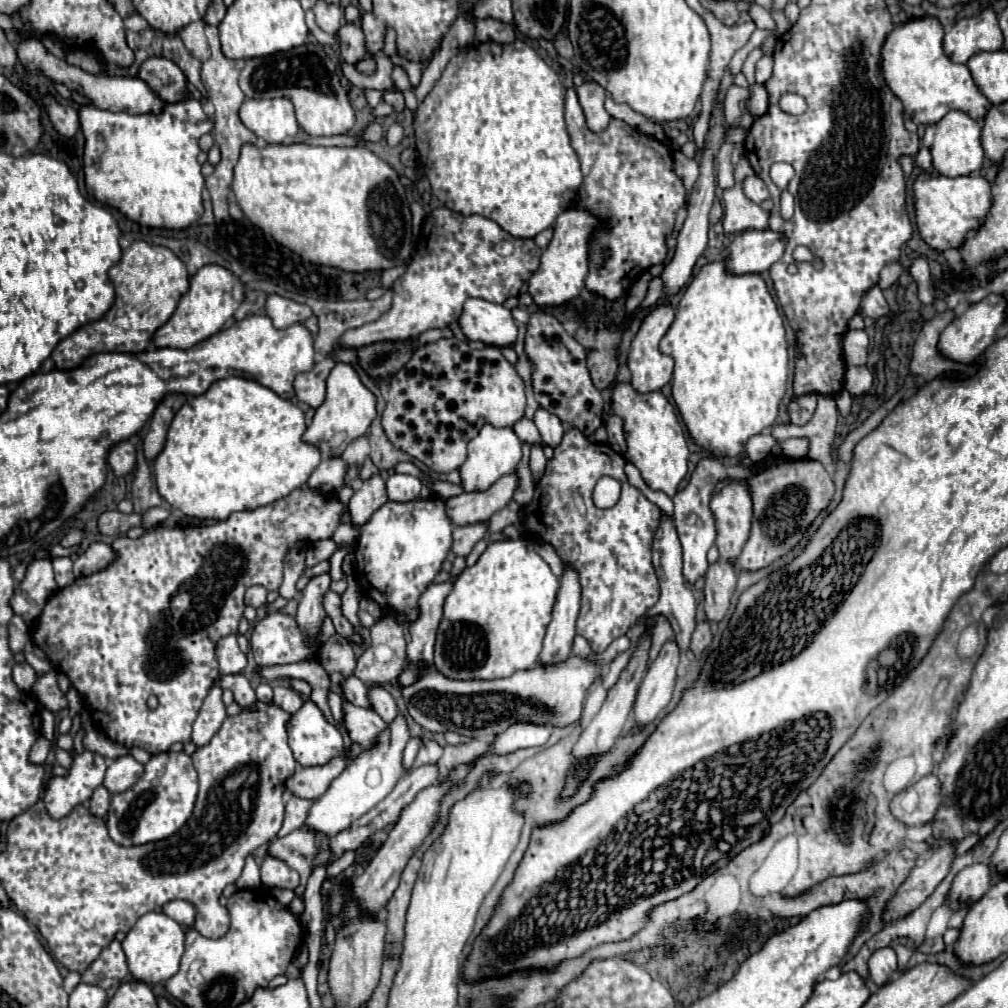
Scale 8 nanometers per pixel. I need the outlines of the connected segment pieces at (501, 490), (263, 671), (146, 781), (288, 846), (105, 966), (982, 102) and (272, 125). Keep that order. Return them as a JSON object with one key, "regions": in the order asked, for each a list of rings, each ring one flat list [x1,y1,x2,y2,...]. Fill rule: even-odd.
{"regions":[[[513,472,513,474,507,474,505,478,499,478,489,490,463,492,459,496,453,496,445,500,447,518,455,526,487,522,495,512,499,512,511,502,517,484,519,480,517,480,517,474]],[[305,660,305,662,297,662,297,664,283,664,283,666,273,666,273,668,261,668,257,666,255,668,257,674,265,680,277,680,277,678,283,678,283,676,289,676,289,678,303,678,307,680,313,690,315,690,315,704,323,710,325,718,329,722,335,724,333,716,331,716,331,710,327,706,327,692,331,688,329,684,329,678,327,678,327,672,323,670,321,664,313,662,313,660]],[[161,752,145,764,145,774,125,792,111,798,107,812,109,836,121,846,157,842,175,834,189,818,197,798,197,770,185,752]],[[301,828,301,830,295,830,293,834,287,834,285,838,271,840,267,856,283,860,289,868,301,874,301,886,295,890,297,898,301,898,307,878,311,874,311,862,317,852,319,852,319,846,315,842,315,834,307,828]],[[113,940,101,952,101,956,89,966,89,970,83,972,81,980,87,984,95,984,103,990,109,990,111,986,121,984,127,978,127,974,129,974,129,970,127,970,127,960,125,960,121,942]],[[933,16,909,20,895,26,881,48,881,72,891,92,903,102,915,124,939,122,949,110,961,110,981,120,991,108,989,100,975,86,965,64,951,62,943,52,943,26]],[[289,98,245,100,241,106,241,120,267,144,291,142,299,132,295,106]]]}

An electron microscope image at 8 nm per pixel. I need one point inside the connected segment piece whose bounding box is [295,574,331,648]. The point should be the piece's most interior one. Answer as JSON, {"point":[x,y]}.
{"point":[310,615]}

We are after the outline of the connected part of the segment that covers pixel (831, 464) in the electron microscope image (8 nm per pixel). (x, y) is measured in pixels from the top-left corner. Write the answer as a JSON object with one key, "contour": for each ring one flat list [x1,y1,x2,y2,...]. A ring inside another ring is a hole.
{"contour":[[817,394,817,410,809,420,809,424,805,426,779,424,771,430,771,434,777,440,803,434,811,442,811,458,825,464,829,474,833,474,835,472,835,456,833,456,835,424,837,424,837,406,833,394]]}

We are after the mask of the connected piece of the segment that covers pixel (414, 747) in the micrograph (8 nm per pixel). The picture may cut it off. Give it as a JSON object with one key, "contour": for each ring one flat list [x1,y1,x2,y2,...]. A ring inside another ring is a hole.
{"contour":[[415,736,415,738,411,738,409,742,407,742,407,748,405,748,405,756,403,756,403,762,405,762,405,768,409,768,411,764,413,764,413,758,417,756,417,750,419,750,419,746,423,744,423,740,419,738,419,736]]}

